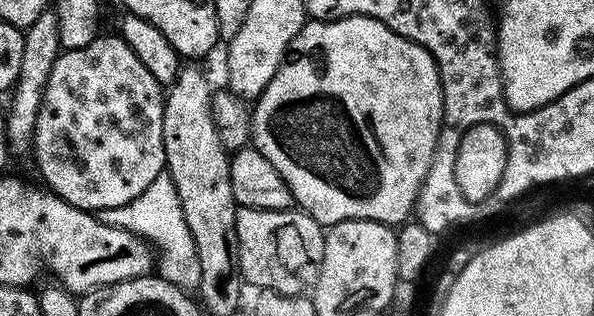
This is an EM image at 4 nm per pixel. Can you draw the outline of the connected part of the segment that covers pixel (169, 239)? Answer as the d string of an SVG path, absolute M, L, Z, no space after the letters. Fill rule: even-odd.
M166 171L159 174L134 201L124 206L116 206L114 209L100 210L96 216L100 223L125 228L147 239L158 251L160 249L161 253L159 251L156 259L156 271L161 279L188 291L199 286L201 266L198 262L197 250L194 249L193 237L190 236L189 226L182 214L177 189Z

